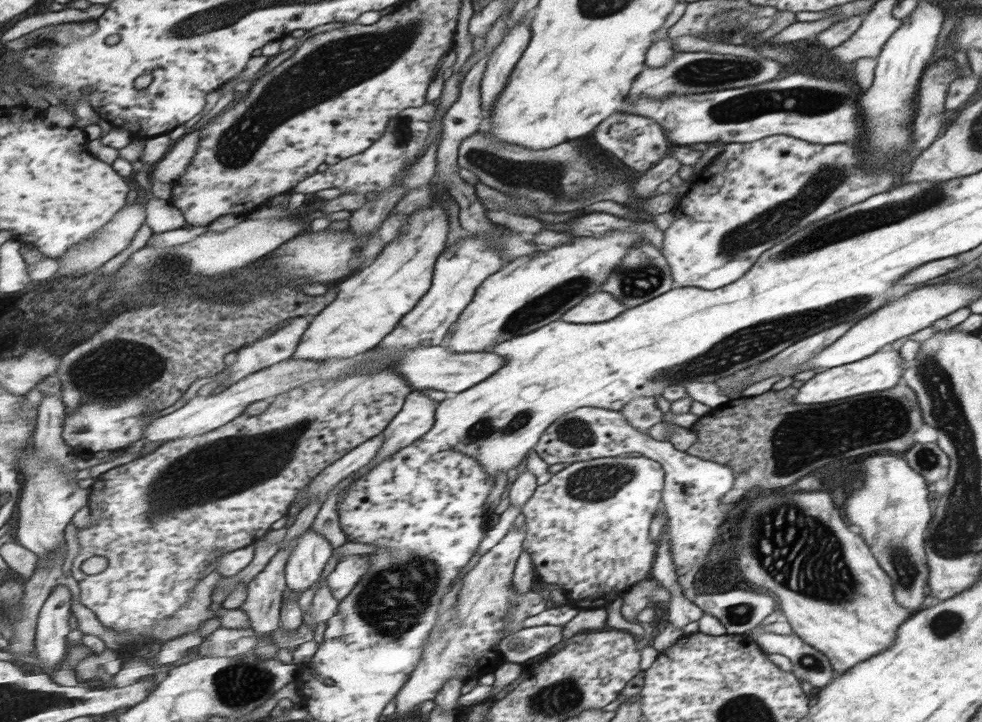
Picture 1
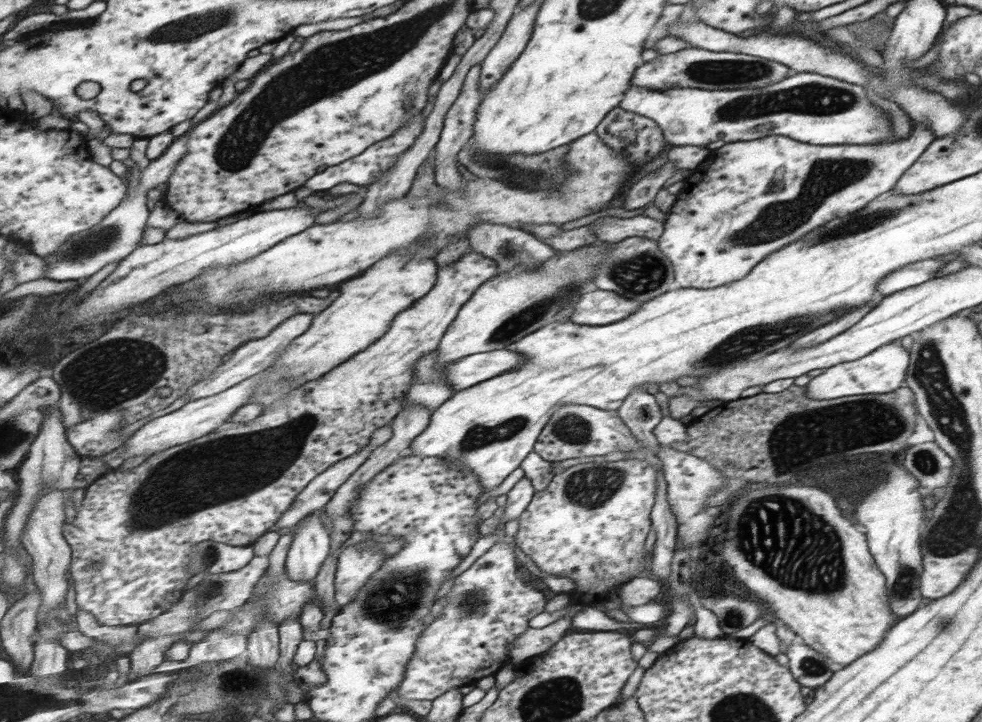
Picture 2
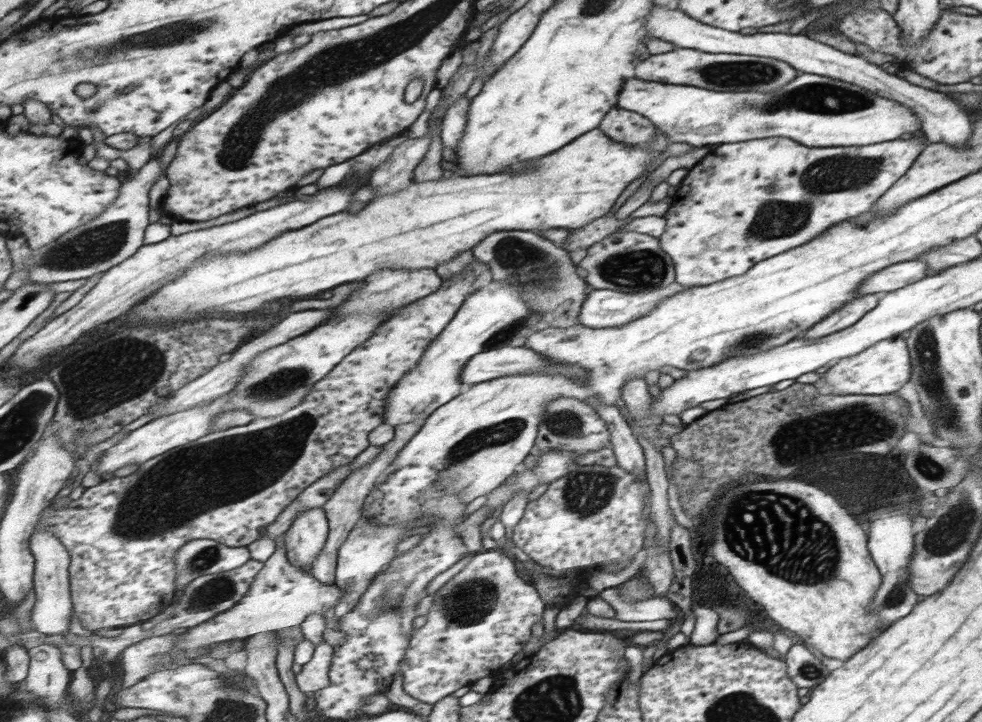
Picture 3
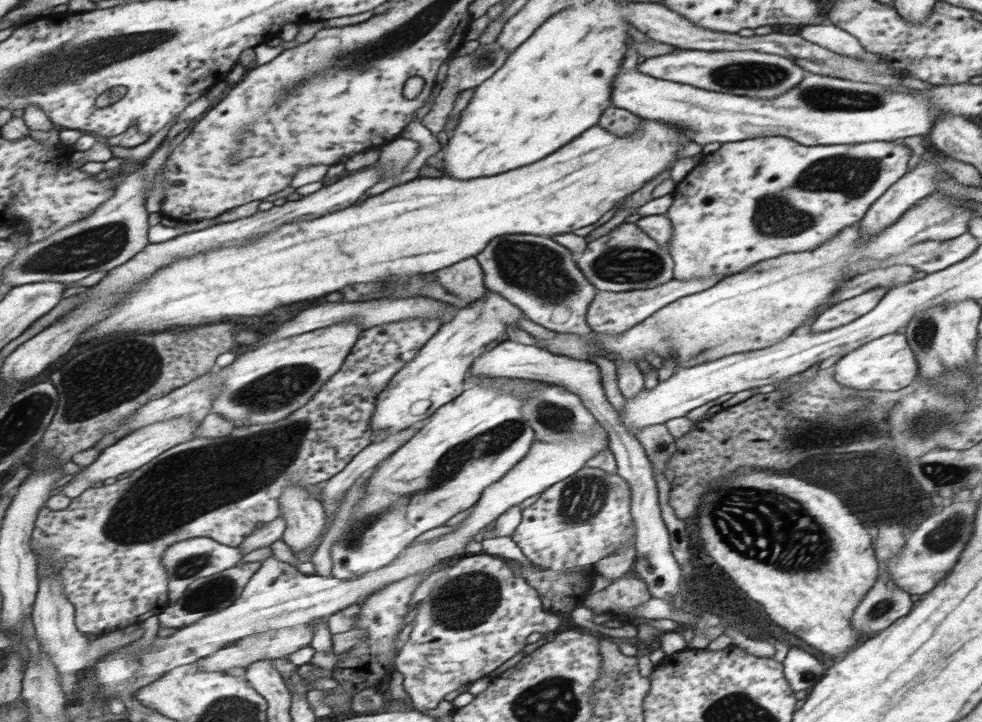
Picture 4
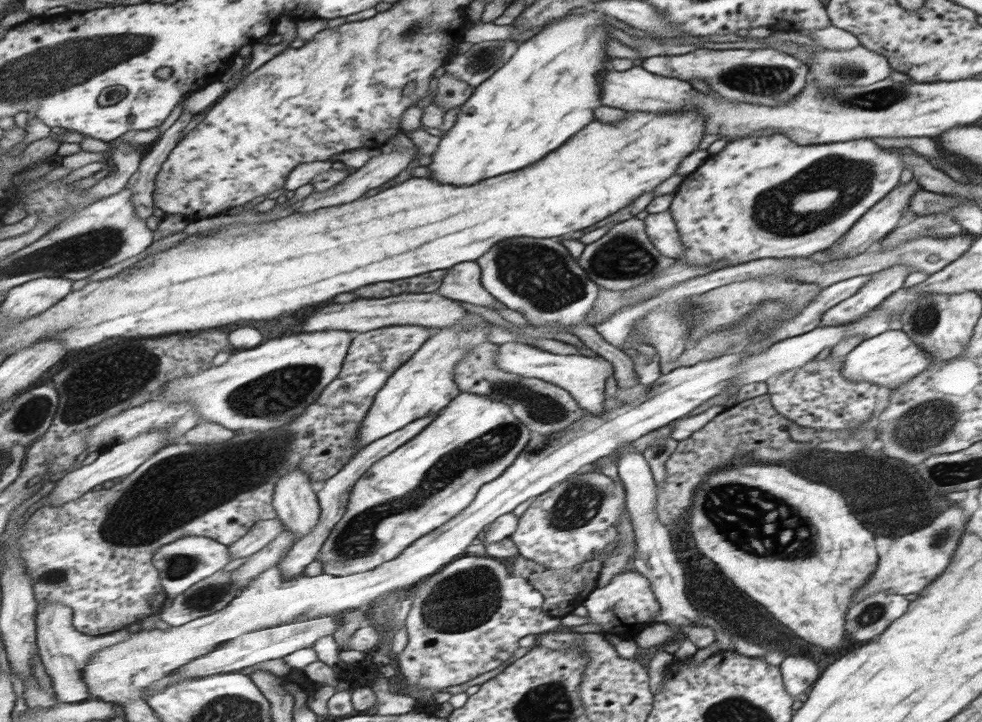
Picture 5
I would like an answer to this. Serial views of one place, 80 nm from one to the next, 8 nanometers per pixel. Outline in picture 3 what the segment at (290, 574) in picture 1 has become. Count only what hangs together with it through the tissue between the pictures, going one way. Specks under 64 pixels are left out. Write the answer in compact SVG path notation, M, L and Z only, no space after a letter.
M324 507L304 510L284 535L290 563L311 574L329 536L330 521Z

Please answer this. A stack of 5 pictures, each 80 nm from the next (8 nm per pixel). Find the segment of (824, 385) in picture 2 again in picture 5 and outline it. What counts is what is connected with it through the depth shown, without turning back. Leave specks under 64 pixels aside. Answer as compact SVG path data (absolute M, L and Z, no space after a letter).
M889 329L878 336L863 340L844 356L842 374L853 382L870 382L888 389L898 388L900 384L919 375L931 363L931 355L927 355L923 347L910 340L905 331Z

